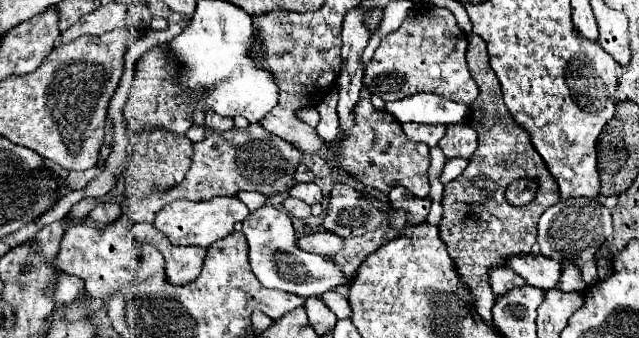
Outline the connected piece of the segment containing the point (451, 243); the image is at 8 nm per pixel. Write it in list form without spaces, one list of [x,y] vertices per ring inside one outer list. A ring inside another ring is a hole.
[[[468,34],[466,60],[468,70],[480,90],[478,98],[470,104],[470,118],[466,120],[466,124],[474,126],[474,132],[478,134],[478,148],[476,154],[470,156],[468,168],[444,186],[444,214],[440,222],[440,236],[446,242],[450,256],[456,260],[456,268],[462,282],[466,282],[472,290],[476,312],[486,322],[492,322],[490,310],[496,302],[496,296],[492,294],[492,288],[488,284],[488,270],[494,266],[502,266],[506,256],[522,252],[526,254],[532,250],[538,234],[538,218],[548,206],[560,202],[560,194],[558,184],[554,182],[552,174],[546,170],[546,164],[542,162],[542,156],[534,150],[530,136],[512,120],[510,112],[506,110],[500,92],[500,82],[488,62],[486,42],[476,34]],[[518,178],[536,180],[538,192],[532,204],[512,206],[510,202],[506,202],[504,192]],[[470,208],[476,210],[474,220],[466,218]]]

